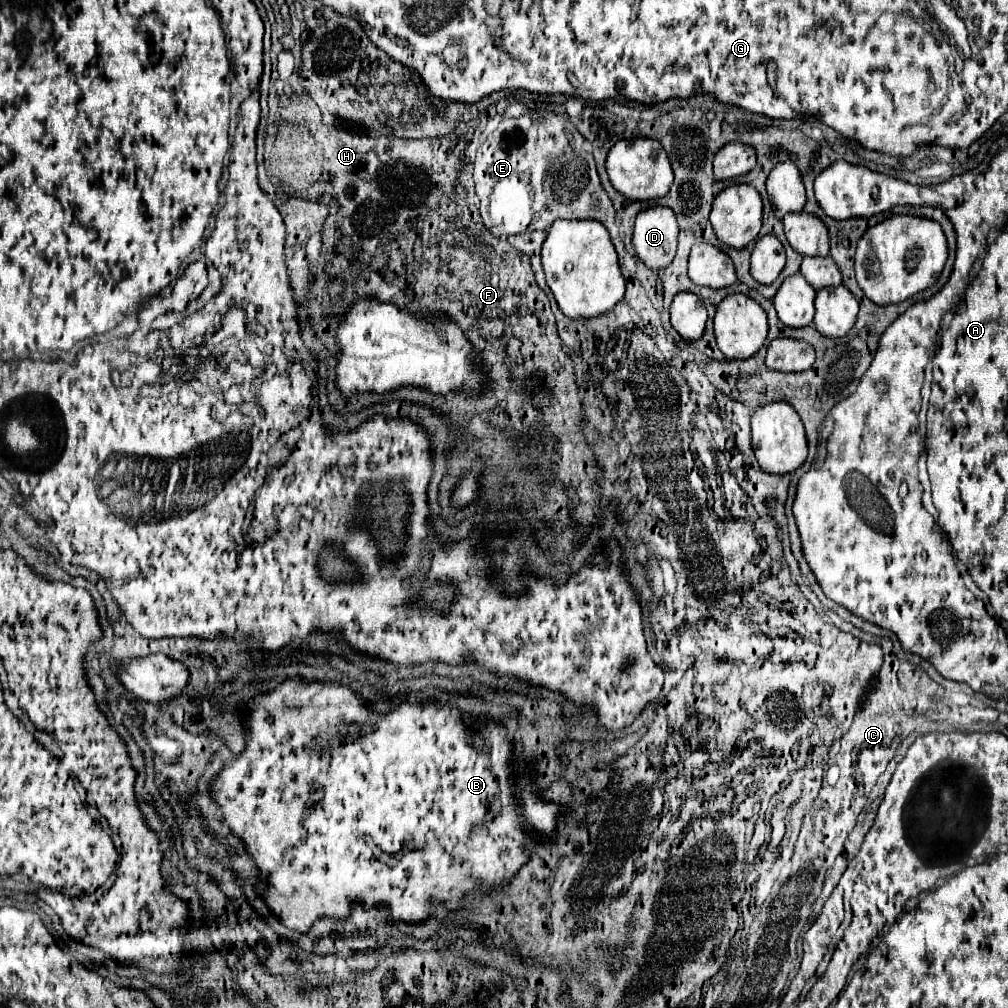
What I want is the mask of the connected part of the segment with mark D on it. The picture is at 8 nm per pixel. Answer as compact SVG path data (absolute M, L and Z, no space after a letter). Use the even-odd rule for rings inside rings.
M648 207L634 221L632 245L648 269L666 269L676 255L678 223L670 207Z

